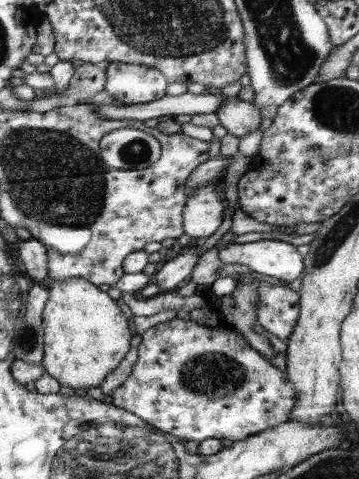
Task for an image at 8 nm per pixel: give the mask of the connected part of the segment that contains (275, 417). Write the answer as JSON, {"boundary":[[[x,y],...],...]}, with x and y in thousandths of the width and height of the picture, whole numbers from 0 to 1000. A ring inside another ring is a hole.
{"boundary":[[[493,662],[409,687],[382,727],[382,760],[365,783],[315,814],[315,846],[351,852],[393,868],[423,891],[515,923],[571,923],[577,916],[666,923],[808,875],[825,835],[819,800],[799,779],[760,766],[747,749],[691,716],[688,706],[655,689],[618,681],[565,683],[535,668]]]}

